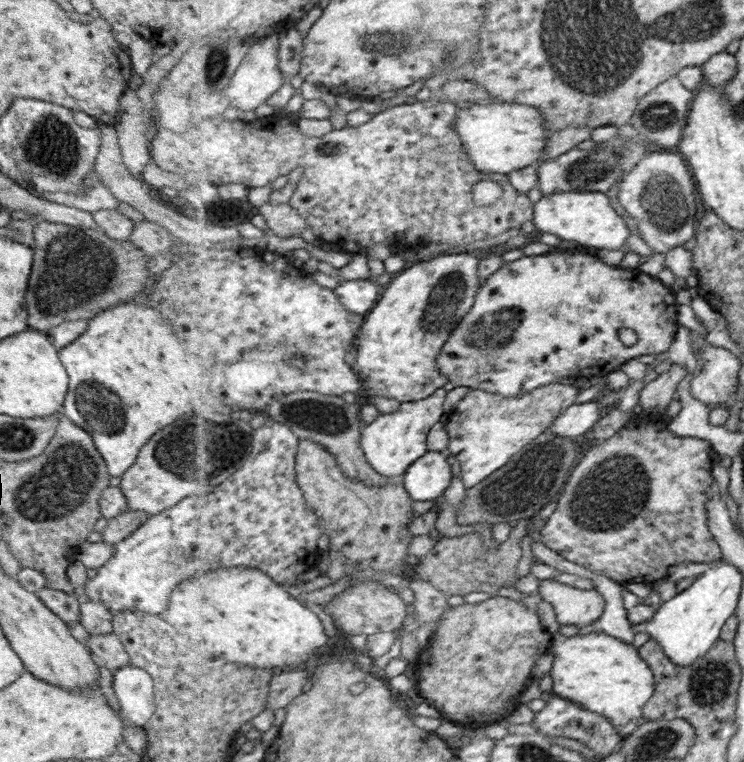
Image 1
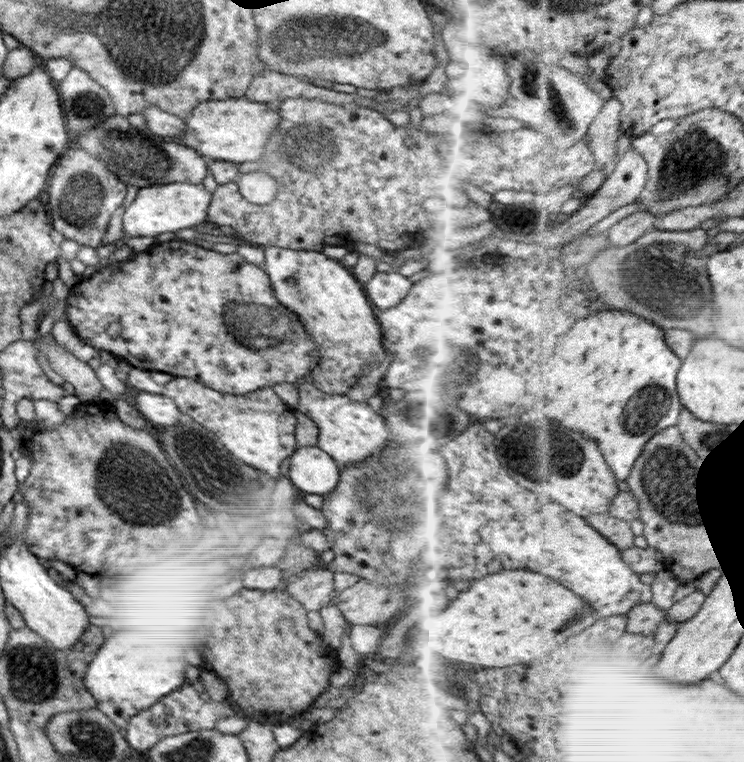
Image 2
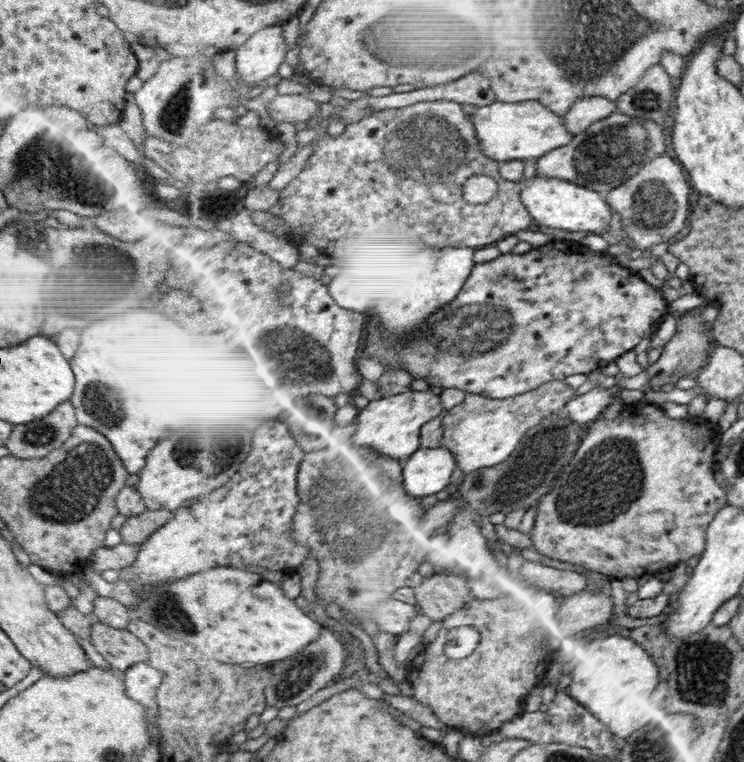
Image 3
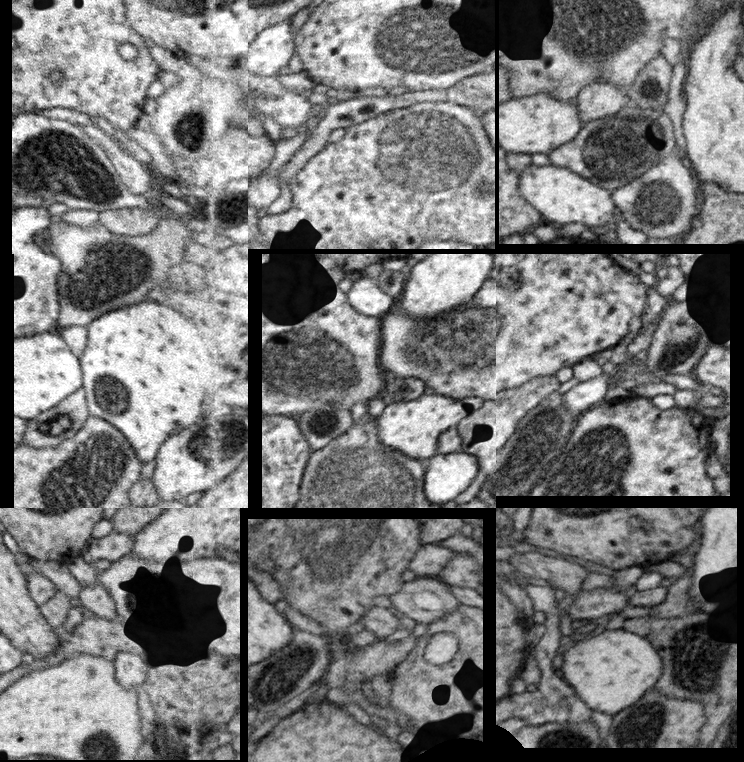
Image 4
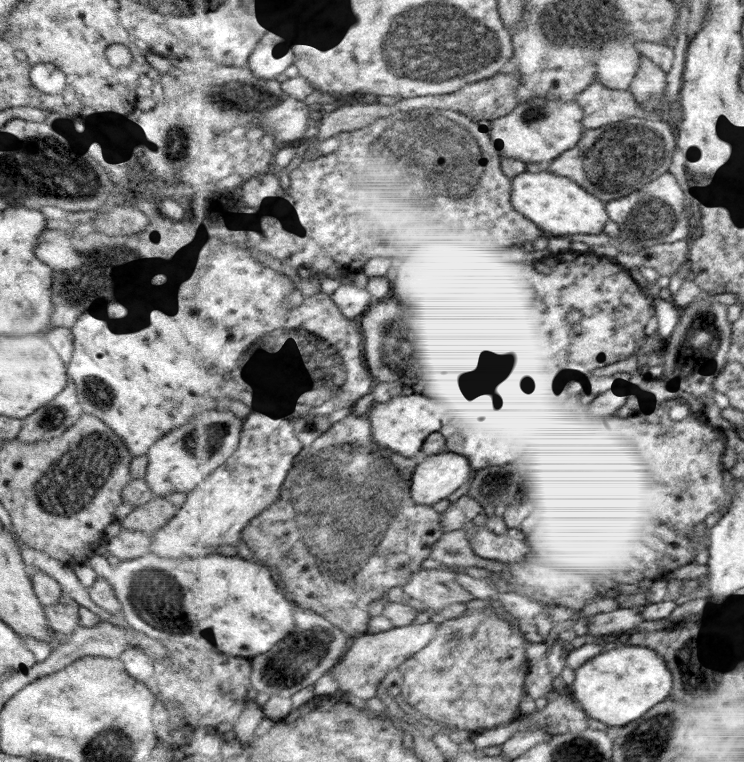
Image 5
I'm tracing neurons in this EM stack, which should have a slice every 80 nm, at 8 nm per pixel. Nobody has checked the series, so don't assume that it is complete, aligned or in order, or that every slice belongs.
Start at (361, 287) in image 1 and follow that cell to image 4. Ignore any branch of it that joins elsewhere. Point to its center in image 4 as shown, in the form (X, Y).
(367, 297)

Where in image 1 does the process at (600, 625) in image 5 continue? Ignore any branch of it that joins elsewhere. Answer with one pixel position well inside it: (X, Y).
(574, 607)

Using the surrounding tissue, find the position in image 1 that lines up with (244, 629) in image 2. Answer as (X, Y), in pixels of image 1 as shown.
(499, 636)

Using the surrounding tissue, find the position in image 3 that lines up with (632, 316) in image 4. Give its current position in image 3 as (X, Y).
(642, 324)

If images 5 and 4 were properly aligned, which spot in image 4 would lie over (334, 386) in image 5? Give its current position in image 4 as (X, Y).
(347, 386)

